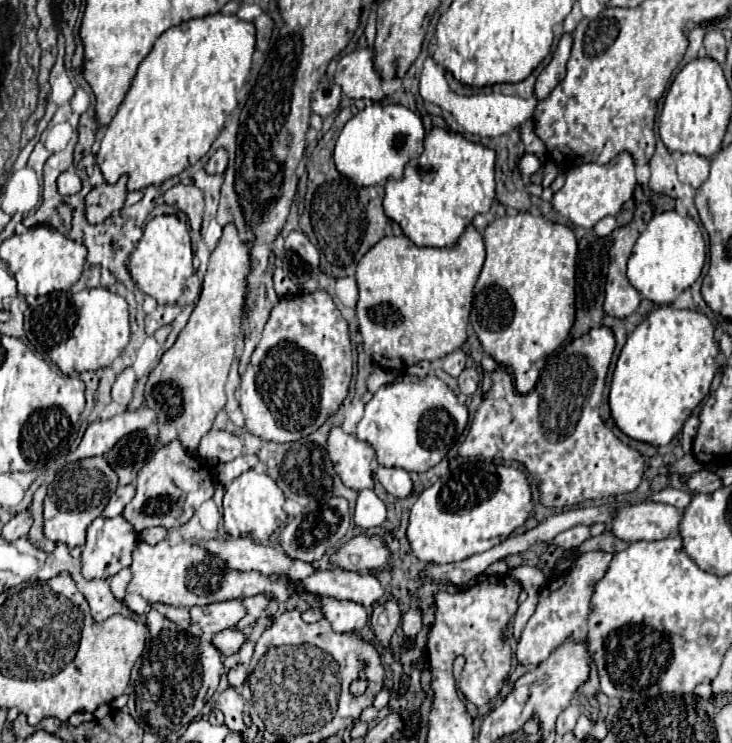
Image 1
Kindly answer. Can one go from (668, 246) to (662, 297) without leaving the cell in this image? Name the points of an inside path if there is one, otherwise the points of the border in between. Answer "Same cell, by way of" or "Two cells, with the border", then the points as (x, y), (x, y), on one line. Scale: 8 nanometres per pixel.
Same cell, by way of (665, 272)

